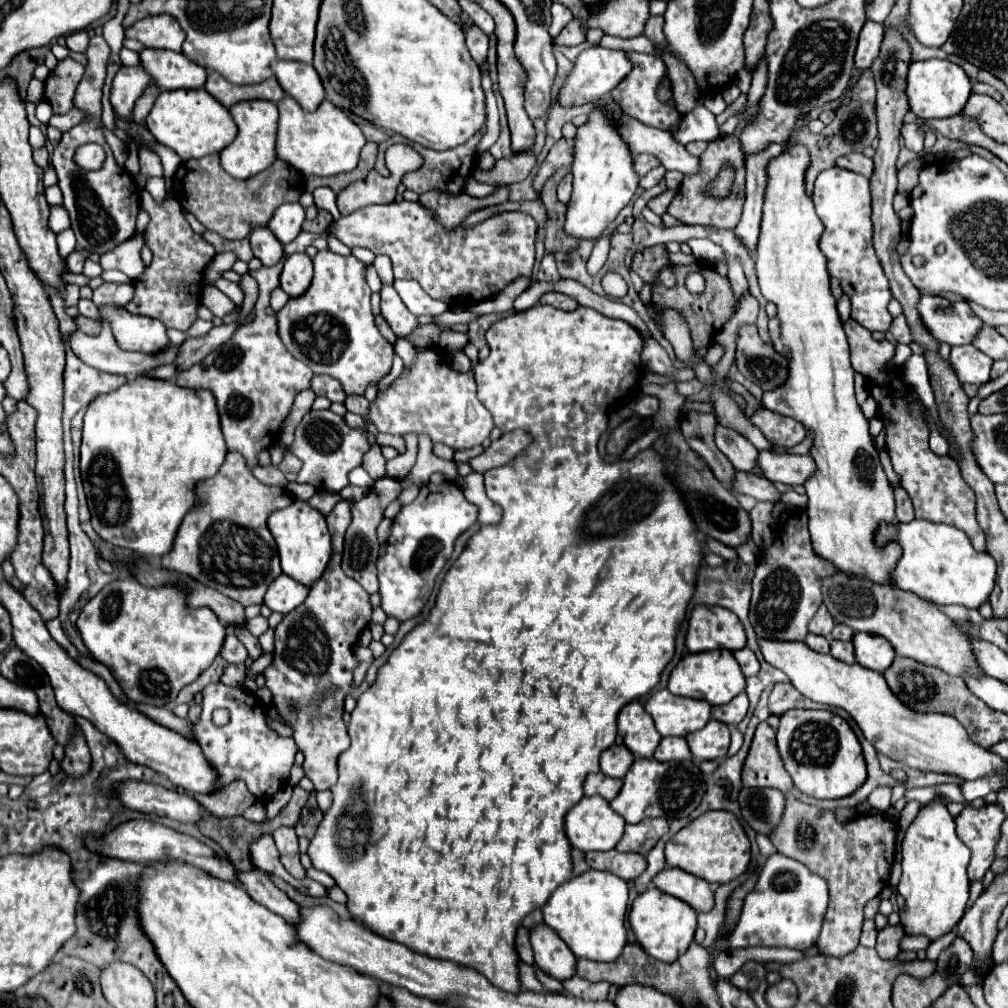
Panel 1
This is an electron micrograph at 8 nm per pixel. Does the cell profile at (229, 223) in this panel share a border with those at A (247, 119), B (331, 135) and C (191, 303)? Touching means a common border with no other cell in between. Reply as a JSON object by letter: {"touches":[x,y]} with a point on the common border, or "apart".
{"A":{"touches":[236,177]},"B":{"touches":[292,165]},"C":{"touches":[177,201]}}

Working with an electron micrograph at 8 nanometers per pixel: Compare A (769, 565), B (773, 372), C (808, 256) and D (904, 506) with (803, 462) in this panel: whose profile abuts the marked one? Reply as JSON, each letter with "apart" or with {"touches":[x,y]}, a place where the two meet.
{"A":"apart","B":"apart","C":{"touches":[816,467]},"D":"apart"}

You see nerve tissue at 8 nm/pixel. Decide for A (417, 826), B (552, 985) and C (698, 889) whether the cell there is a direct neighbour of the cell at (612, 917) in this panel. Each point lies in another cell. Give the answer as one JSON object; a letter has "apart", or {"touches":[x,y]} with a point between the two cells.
{"A":{"touches":[555,889]},"B":"apart","C":"apart"}

